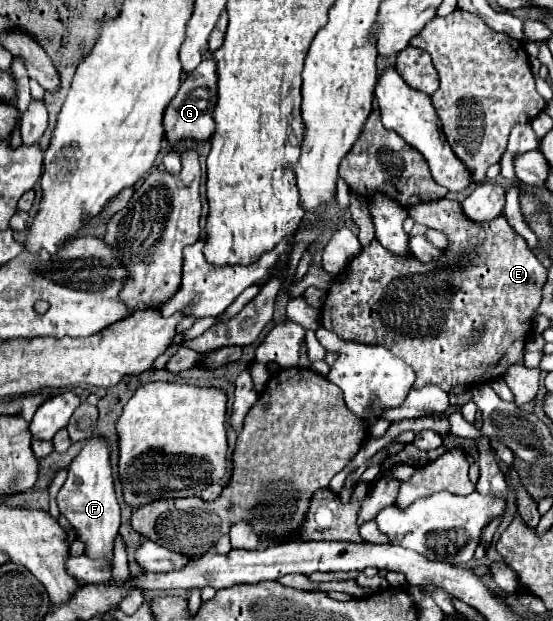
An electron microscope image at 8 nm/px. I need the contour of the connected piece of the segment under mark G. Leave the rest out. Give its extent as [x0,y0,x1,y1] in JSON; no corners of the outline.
[163,60,217,148]

